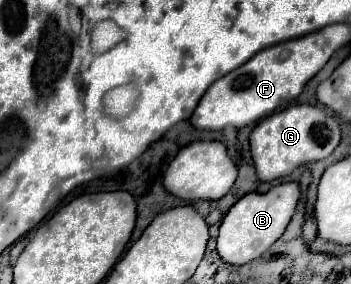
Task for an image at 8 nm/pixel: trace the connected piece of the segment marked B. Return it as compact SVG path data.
M296 181L272 187L268 193L248 193L226 213L218 233L218 255L232 265L244 265L262 257L274 241L286 231L300 199L300 185Z

